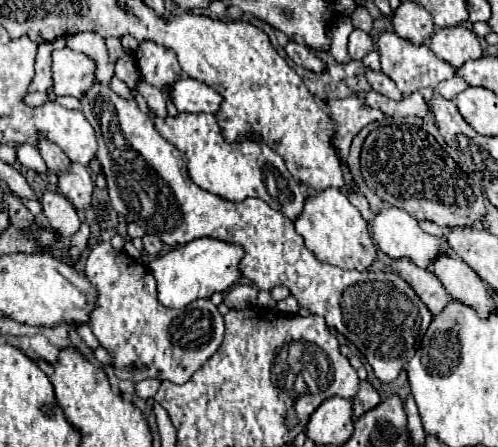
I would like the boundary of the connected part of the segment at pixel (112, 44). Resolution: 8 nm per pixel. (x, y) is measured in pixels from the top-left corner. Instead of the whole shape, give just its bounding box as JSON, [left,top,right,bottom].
[106,38,124,62]

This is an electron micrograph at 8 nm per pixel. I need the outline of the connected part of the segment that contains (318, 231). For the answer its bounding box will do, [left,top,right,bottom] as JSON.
[294,188,376,272]

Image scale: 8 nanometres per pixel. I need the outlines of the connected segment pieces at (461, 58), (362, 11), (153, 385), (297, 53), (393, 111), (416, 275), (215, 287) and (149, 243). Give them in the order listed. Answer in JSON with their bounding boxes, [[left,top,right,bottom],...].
[[428,26,482,70],[352,6,374,32],[136,378,160,400],[284,42,324,72],[358,92,430,118],[394,260,452,316],[150,238,242,308],[142,234,162,256]]

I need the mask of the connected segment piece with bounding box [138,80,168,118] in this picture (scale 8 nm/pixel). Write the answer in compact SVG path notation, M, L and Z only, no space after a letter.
M138 82L138 92L146 98L148 102L148 108L150 108L150 114L152 116L158 116L158 118L166 118L168 112L166 112L166 96L164 92L160 92L158 88L146 84L146 82Z

